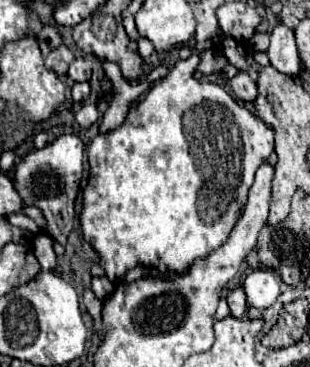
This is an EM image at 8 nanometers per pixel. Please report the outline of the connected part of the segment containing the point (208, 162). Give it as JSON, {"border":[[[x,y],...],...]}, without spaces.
{"border":[[[191,48],[191,56],[187,60],[179,60],[173,66],[173,70],[161,82],[155,82],[155,86],[145,94],[145,98],[139,100],[129,110],[129,114],[127,114],[127,118],[125,118],[125,122],[123,122],[121,128],[117,128],[113,132],[107,132],[107,134],[99,134],[91,142],[91,146],[87,150],[89,164],[91,164],[91,174],[89,174],[89,182],[87,182],[85,190],[83,190],[81,228],[83,228],[83,238],[99,254],[99,266],[105,270],[105,274],[107,274],[107,278],[111,282],[121,280],[137,264],[153,266],[159,272],[177,272],[177,274],[181,274],[181,272],[185,272],[189,268],[189,264],[195,258],[207,256],[209,252],[213,252],[215,248],[219,248],[227,240],[231,228],[235,226],[235,222],[241,216],[241,210],[243,210],[243,206],[247,202],[247,192],[249,192],[249,188],[253,184],[253,178],[255,178],[257,168],[273,152],[273,130],[267,128],[263,124],[263,120],[259,120],[255,114],[251,114],[245,106],[239,106],[221,86],[217,86],[213,82],[199,82],[199,80],[195,80],[193,74],[197,70],[197,64],[201,62],[201,54],[203,54],[203,50]]]}

